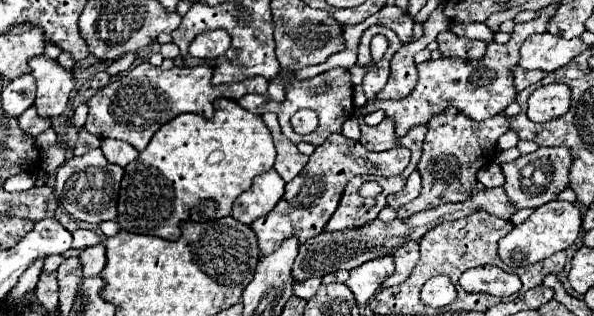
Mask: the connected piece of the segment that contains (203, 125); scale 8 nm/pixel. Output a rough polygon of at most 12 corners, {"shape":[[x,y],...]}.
{"shape":[[216,99],[124,167],[116,221],[176,241],[274,165],[260,115]]}

